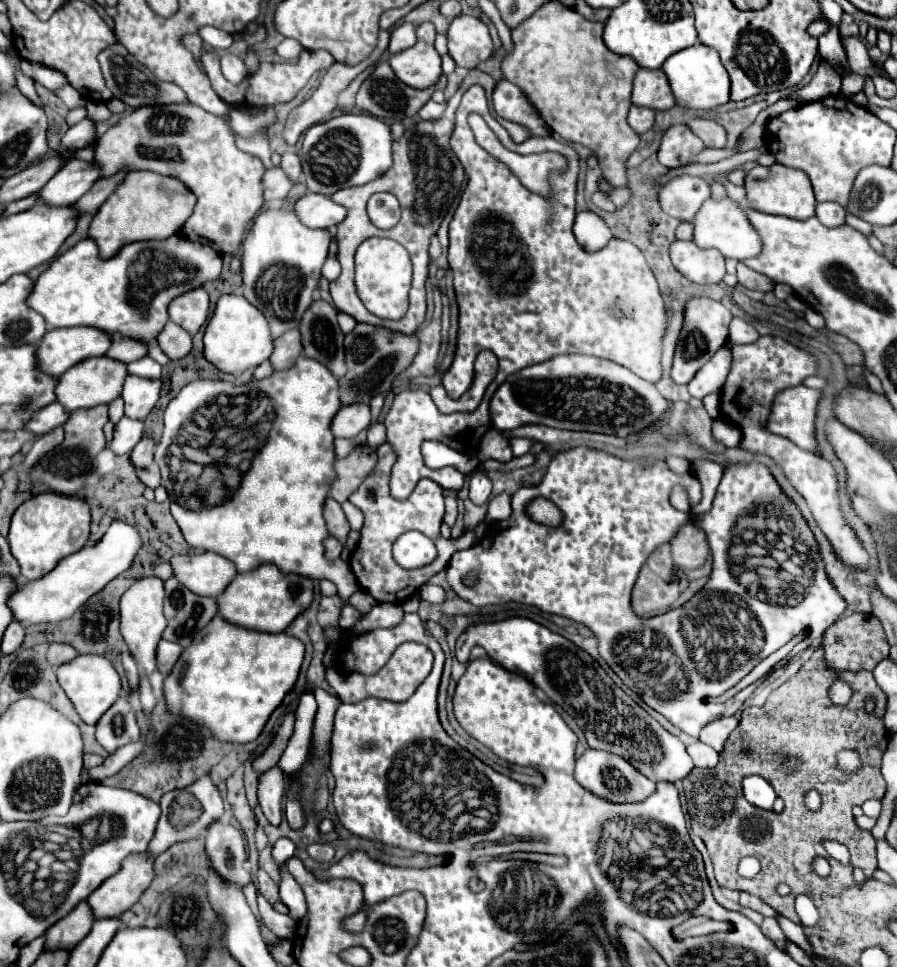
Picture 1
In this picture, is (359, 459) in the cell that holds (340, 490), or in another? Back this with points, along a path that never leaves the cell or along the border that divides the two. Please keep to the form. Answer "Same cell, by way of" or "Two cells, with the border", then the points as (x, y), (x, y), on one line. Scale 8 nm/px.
Same cell, by way of (347, 475)

